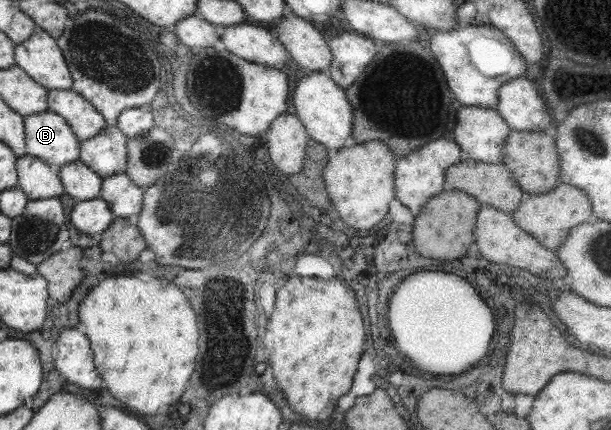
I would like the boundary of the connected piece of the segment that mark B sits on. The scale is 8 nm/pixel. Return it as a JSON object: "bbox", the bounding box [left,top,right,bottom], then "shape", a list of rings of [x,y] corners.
{"bbox":[23,111,80,171],"shape":[[[45,111],[37,114],[29,114],[23,117],[25,154],[38,158],[56,171],[63,166],[78,160],[80,142],[72,134],[69,125],[54,112]]]}

